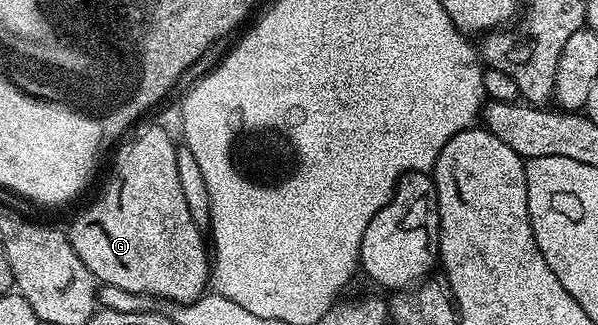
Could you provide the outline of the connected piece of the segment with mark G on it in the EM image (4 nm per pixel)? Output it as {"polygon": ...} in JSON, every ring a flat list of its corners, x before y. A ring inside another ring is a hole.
{"polygon":[[145,123,113,152,114,172,102,196,87,211,75,217,74,224,68,227,68,238,80,261,84,261,99,284,116,285,120,289,128,289,128,293,153,295,158,301,175,299,173,302,178,305,194,303,208,291,208,280,212,275,208,247,203,232,192,221,192,213,188,213,184,192,180,189,176,143,170,140,169,133,160,124]]}

